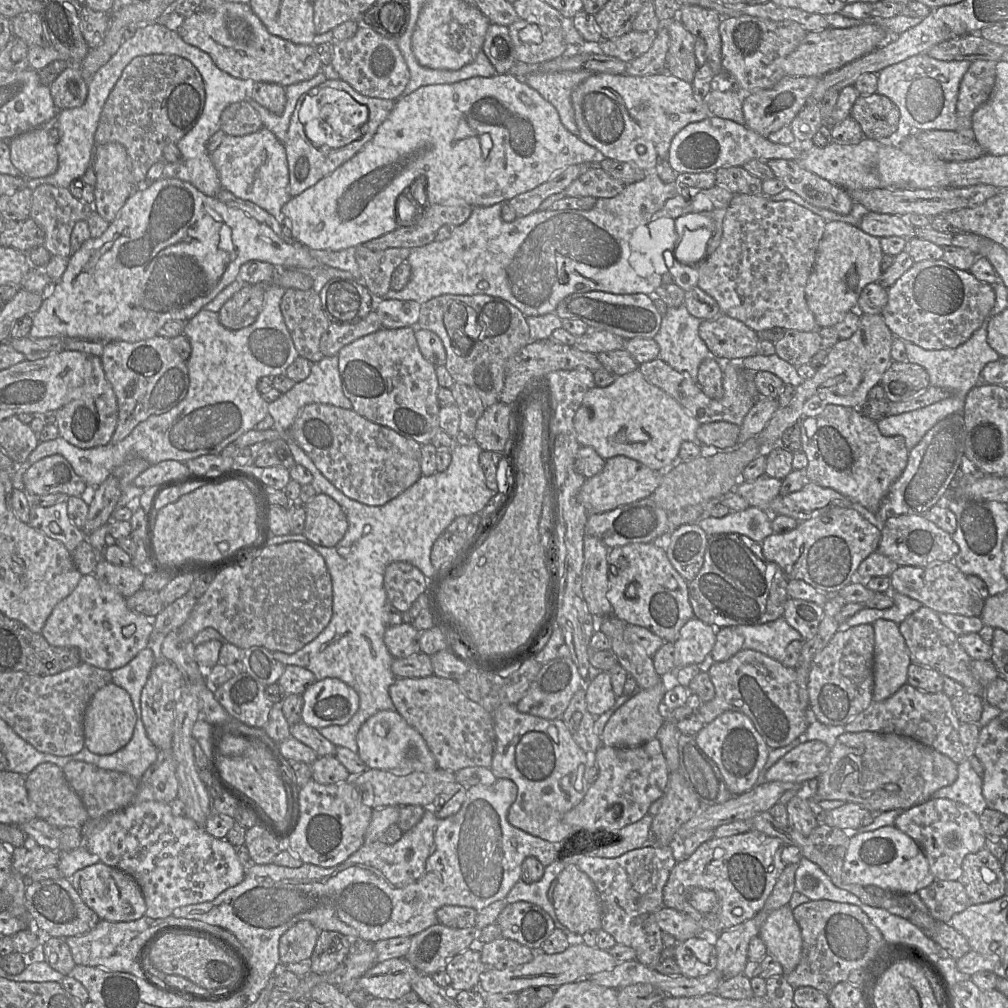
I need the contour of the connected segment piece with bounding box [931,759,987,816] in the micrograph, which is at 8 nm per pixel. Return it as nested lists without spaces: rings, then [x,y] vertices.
[[[964,759],[958,764],[958,776],[955,782],[937,790],[931,798],[962,803],[979,816],[987,808],[982,785],[982,778],[974,771],[969,759]]]

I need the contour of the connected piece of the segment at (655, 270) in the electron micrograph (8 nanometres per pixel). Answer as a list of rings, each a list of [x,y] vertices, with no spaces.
[[[647,172],[647,175],[643,180],[626,185],[618,195],[612,198],[596,198],[596,203],[590,210],[538,210],[527,216],[517,217],[511,222],[506,222],[501,216],[503,203],[496,203],[494,205],[485,207],[474,207],[470,217],[463,224],[456,226],[452,235],[448,239],[442,241],[434,240],[433,242],[424,246],[411,249],[411,253],[406,261],[411,266],[411,278],[408,284],[400,291],[393,291],[390,289],[381,299],[414,300],[420,304],[423,304],[432,298],[446,294],[485,294],[498,297],[509,302],[518,308],[526,317],[555,313],[557,305],[564,298],[574,293],[589,291],[603,291],[613,294],[642,293],[650,296],[652,299],[652,296],[655,295],[655,290],[662,285],[662,275],[669,272],[664,259],[664,252],[673,251],[678,235],[677,231],[655,231],[655,236],[651,236],[648,224],[653,220],[653,215],[664,207],[666,201],[673,198],[677,194],[675,182],[665,183],[655,172]]]

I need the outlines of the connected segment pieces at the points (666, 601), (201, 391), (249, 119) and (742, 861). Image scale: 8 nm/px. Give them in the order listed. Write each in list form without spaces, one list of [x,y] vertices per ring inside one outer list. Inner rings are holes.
[[[662,542],[634,543],[615,547],[608,553],[607,599],[613,614],[628,624],[644,627],[674,643],[680,629],[694,617],[688,583],[672,566]]]
[[[238,278],[206,304],[197,315],[186,322],[183,334],[187,336],[191,344],[191,354],[187,361],[189,387],[185,398],[175,407],[166,413],[149,416],[145,421],[139,423],[126,438],[117,443],[109,442],[103,446],[82,449],[72,445],[61,436],[54,440],[39,442],[26,462],[14,464],[13,488],[16,485],[21,487],[21,477],[33,463],[55,454],[63,456],[87,485],[97,487],[107,479],[116,467],[132,459],[144,459],[150,465],[154,465],[164,460],[186,462],[203,455],[216,455],[241,435],[255,429],[256,425],[269,413],[269,403],[263,400],[258,391],[258,381],[264,376],[274,377],[284,374],[288,366],[299,356],[280,307],[286,289],[272,280],[265,283],[263,308],[256,321],[248,327],[230,330],[219,321],[218,313],[221,307],[246,284]]]
[[[246,101],[227,106],[220,117],[220,129],[231,136],[244,136],[264,127],[259,113]]]
[[[750,829],[737,835],[715,838],[702,843],[695,852],[687,858],[680,858],[670,872],[663,888],[663,905],[686,913],[695,919],[704,929],[705,938],[717,937],[721,932],[753,918],[764,906],[785,868],[781,860],[781,852],[785,844],[776,837]],[[692,888],[703,888],[715,892],[718,904],[710,913],[700,913],[688,902],[688,892]]]

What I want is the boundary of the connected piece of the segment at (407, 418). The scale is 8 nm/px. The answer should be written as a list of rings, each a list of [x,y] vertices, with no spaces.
[[[413,327],[383,328],[344,346],[337,354],[338,367],[344,395],[351,401],[352,409],[367,420],[391,428],[398,434],[415,440],[420,445],[431,442],[439,427],[437,393],[439,383],[436,369],[420,352]]]

